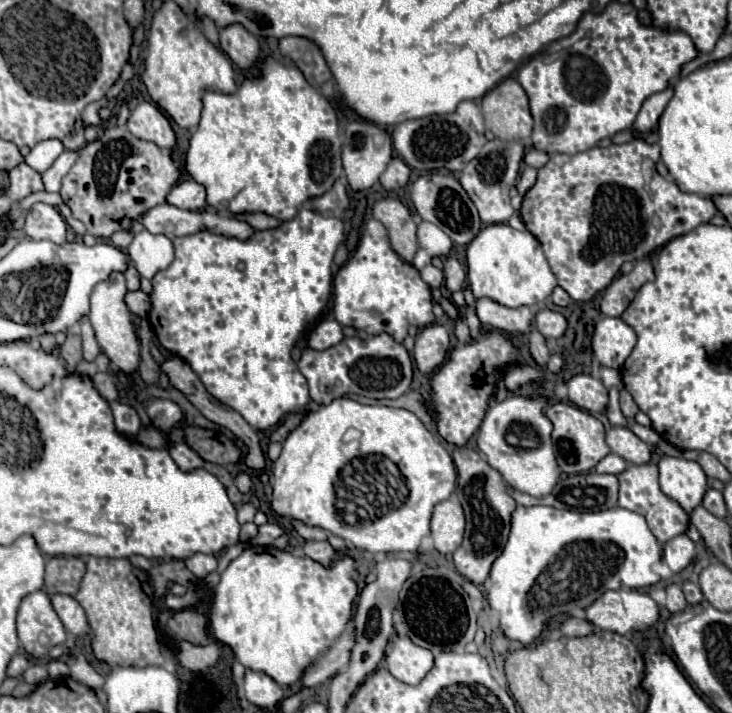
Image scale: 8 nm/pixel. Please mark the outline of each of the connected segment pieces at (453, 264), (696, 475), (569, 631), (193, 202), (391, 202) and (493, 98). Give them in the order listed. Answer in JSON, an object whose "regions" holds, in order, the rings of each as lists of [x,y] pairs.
{"regions":[[[[454,254],[446,256],[444,260],[444,280],[446,280],[446,288],[450,292],[454,290],[460,290],[466,282],[466,272],[464,272],[464,266],[456,260]]],[[[664,456],[658,462],[660,488],[666,496],[674,498],[688,514],[702,502],[706,492],[706,474],[698,462]]],[[[566,618],[564,622],[558,624],[558,630],[564,636],[586,636],[592,632],[592,624],[586,622],[584,618]]],[[[184,180],[172,188],[168,204],[186,210],[200,210],[206,206],[206,188],[194,180]]],[[[386,196],[374,204],[372,216],[378,222],[382,222],[384,228],[388,230],[394,252],[406,262],[412,262],[418,250],[418,236],[416,236],[418,226],[414,224],[410,210],[400,200]]],[[[502,80],[482,98],[484,124],[500,140],[524,140],[532,134],[532,114],[524,88],[514,80]]]]}

